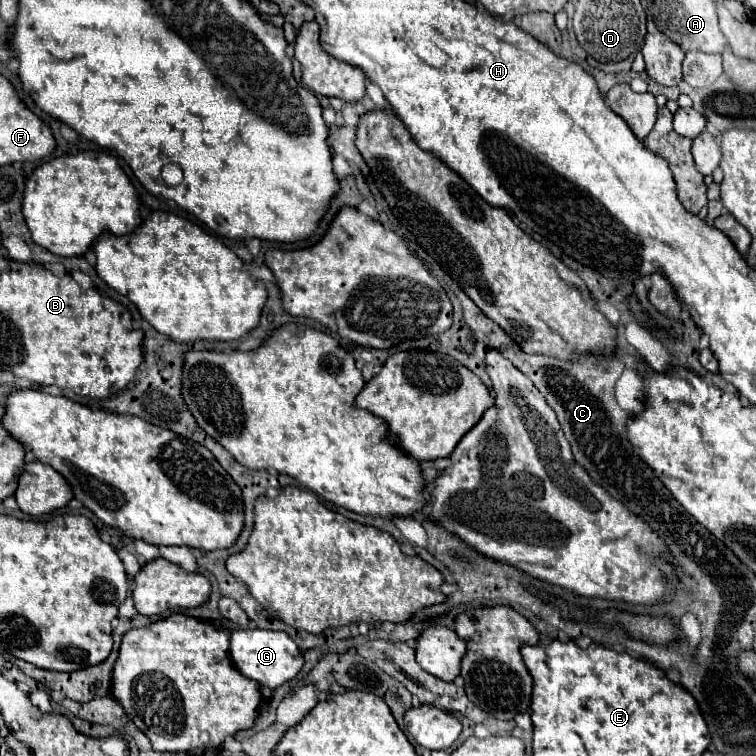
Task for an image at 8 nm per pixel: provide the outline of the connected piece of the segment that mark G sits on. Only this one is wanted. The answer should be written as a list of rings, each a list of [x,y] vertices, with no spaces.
[[[236,629],[230,633],[230,657],[236,669],[244,673],[248,679],[258,681],[264,687],[280,687],[298,675],[304,665],[302,653],[292,641],[292,637],[284,631],[264,631],[264,629]]]

